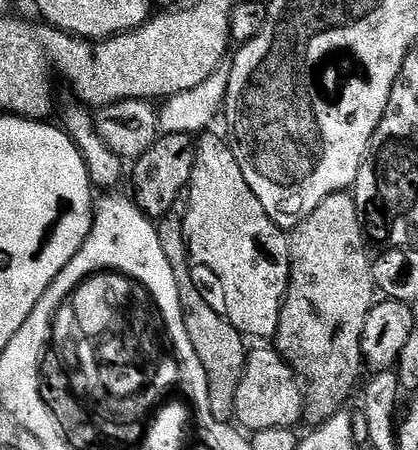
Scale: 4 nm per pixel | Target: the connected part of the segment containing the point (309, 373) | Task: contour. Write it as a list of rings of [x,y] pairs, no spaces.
[[[345,191],[324,197],[290,235],[290,288],[282,303],[276,350],[304,380],[304,419],[310,425],[327,423],[337,411],[343,410],[364,372],[364,321],[368,321],[368,313],[376,302],[374,278],[370,272],[372,255],[366,252],[366,243],[368,239],[353,194]]]

